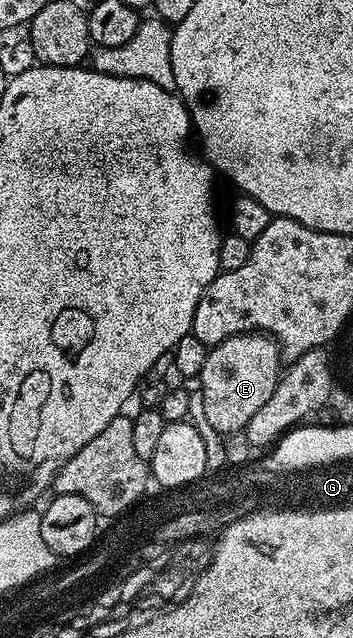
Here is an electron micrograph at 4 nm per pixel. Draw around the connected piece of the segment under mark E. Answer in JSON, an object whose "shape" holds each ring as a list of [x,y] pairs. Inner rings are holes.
{"shape":[[[265,333],[233,335],[209,348],[204,369],[197,377],[209,424],[223,437],[245,432],[248,421],[272,397],[283,371],[282,349]]]}

